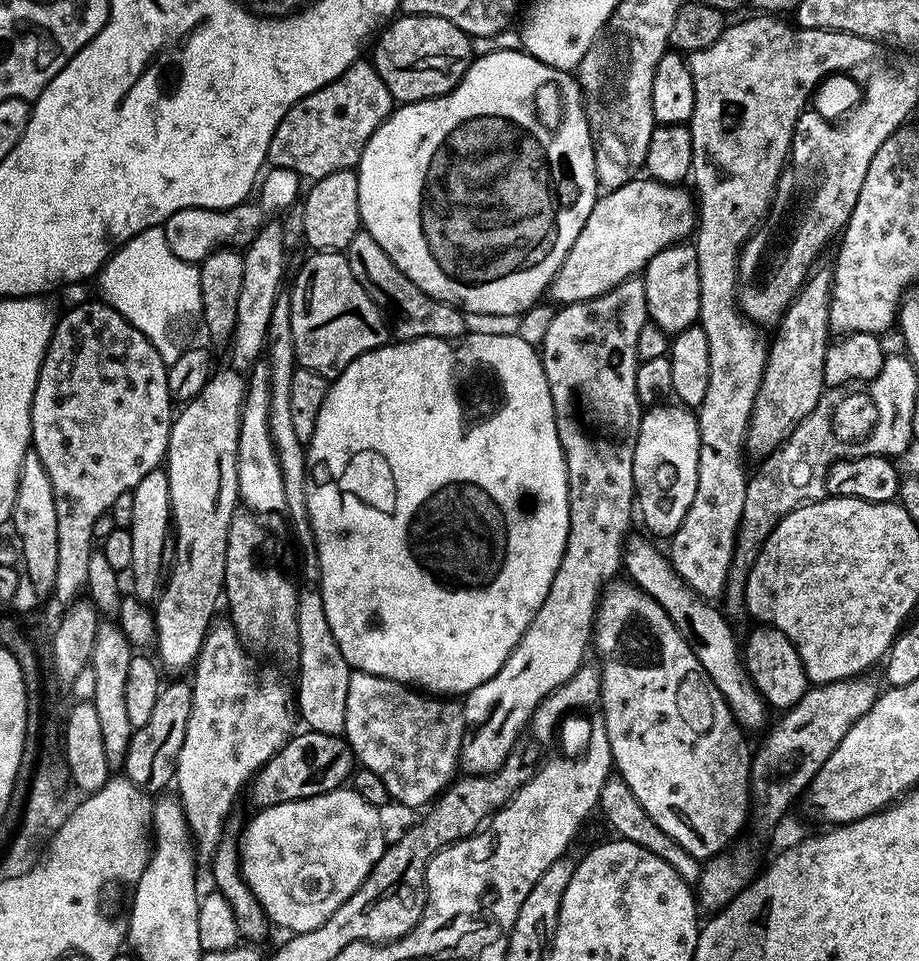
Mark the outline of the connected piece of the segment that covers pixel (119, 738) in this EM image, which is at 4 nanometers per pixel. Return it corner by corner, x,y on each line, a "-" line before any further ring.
102,622
98,634
94,634
94,650
90,667
94,670
94,698
90,701
98,714
98,723
102,729
102,747
106,752
109,769
123,769
124,759
132,741
133,729
126,711
126,673
134,655
132,643
120,629
119,623

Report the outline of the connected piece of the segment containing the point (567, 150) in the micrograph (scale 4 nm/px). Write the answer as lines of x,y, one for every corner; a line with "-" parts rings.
502,50
476,56
464,77
449,92
429,100
416,100
413,104
401,103
388,119
380,123
366,142
356,177
363,231
370,233
374,242
386,250
394,266
398,266
398,270
418,286
418,290
468,314
519,317
540,304
540,295
551,289
554,274
558,274
566,254
570,254
574,238
582,234
582,226
586,226
586,218
590,218
590,210
594,210
598,199
592,131
586,118
584,96
580,93
580,81
571,71
546,66
546,62
538,62
538,58
523,50

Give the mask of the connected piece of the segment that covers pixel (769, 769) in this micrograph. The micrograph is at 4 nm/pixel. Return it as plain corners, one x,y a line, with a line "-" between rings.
867,675
854,676
851,680
839,680
833,684
818,684
809,687
804,693
803,698
783,713
784,716
772,729
767,729
768,737
760,744
760,749
750,756
750,767
748,770
748,791
750,793
750,824
756,827
760,832
768,832
784,815
788,812
788,807
792,803
799,801
804,795
805,788
814,778
814,774
818,774
818,770
822,770
822,766
826,762
826,758
830,758
830,754
834,754
834,750
838,746
838,742
842,742
842,738
846,738
846,730
850,730
850,726
854,726
854,722
858,722
858,718
862,718
862,714
866,714
866,710
870,710
870,706
874,706
878,695
878,687
872,680
868,680

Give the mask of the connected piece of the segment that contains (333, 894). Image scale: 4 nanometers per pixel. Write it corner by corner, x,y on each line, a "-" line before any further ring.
341,786
330,790
328,793
318,794
316,797
282,802
269,808
261,808
255,815
257,816
245,826
244,837
238,840
240,869
244,875
244,881
250,886
254,898
258,898
258,902
263,906
269,921
275,927
277,924
280,928
289,928
287,931
292,934
309,932
318,926
322,926
322,922
326,922
326,918
330,918
330,914
334,914
334,910
338,910
338,906
342,906
342,902
346,902
346,898
350,898
350,894
354,894
354,890
358,890
358,886
362,886
362,882
370,874
370,870
378,862
378,858
382,858
386,847
384,824
380,821
381,809
374,807
370,802
366,802
366,798
362,798
362,794
358,794
351,786

